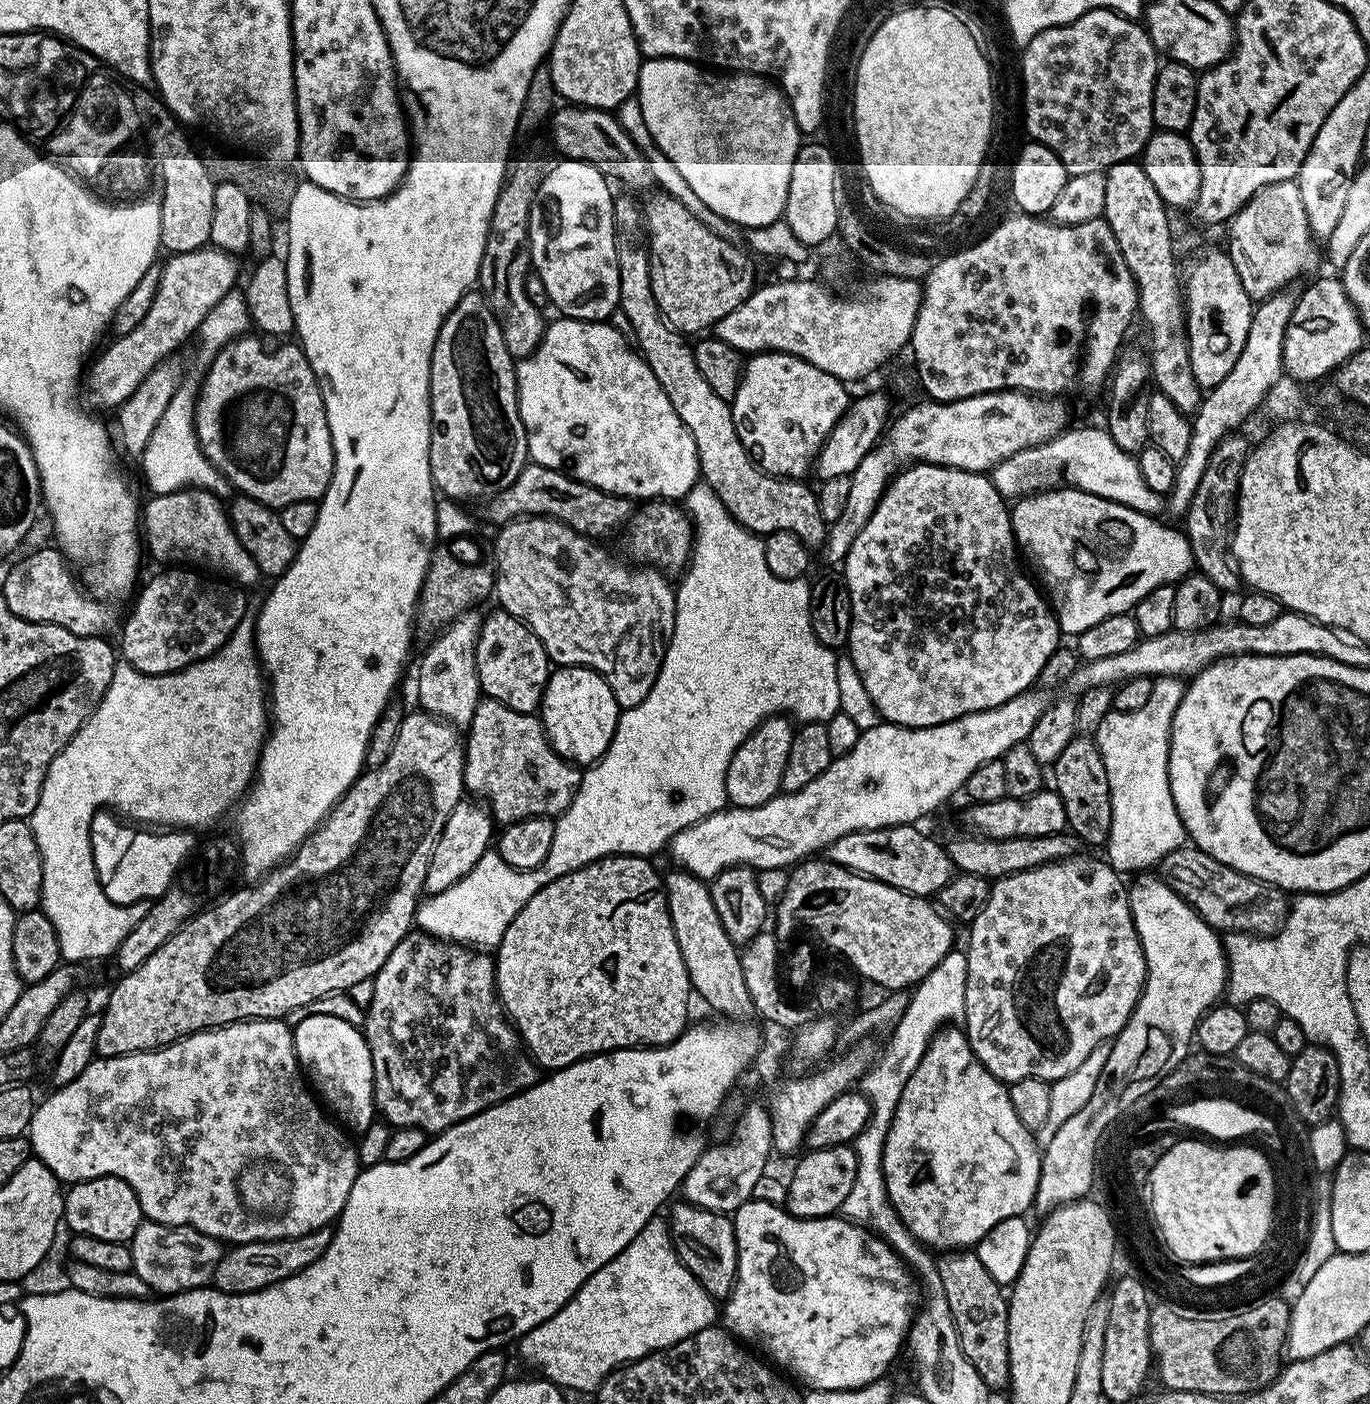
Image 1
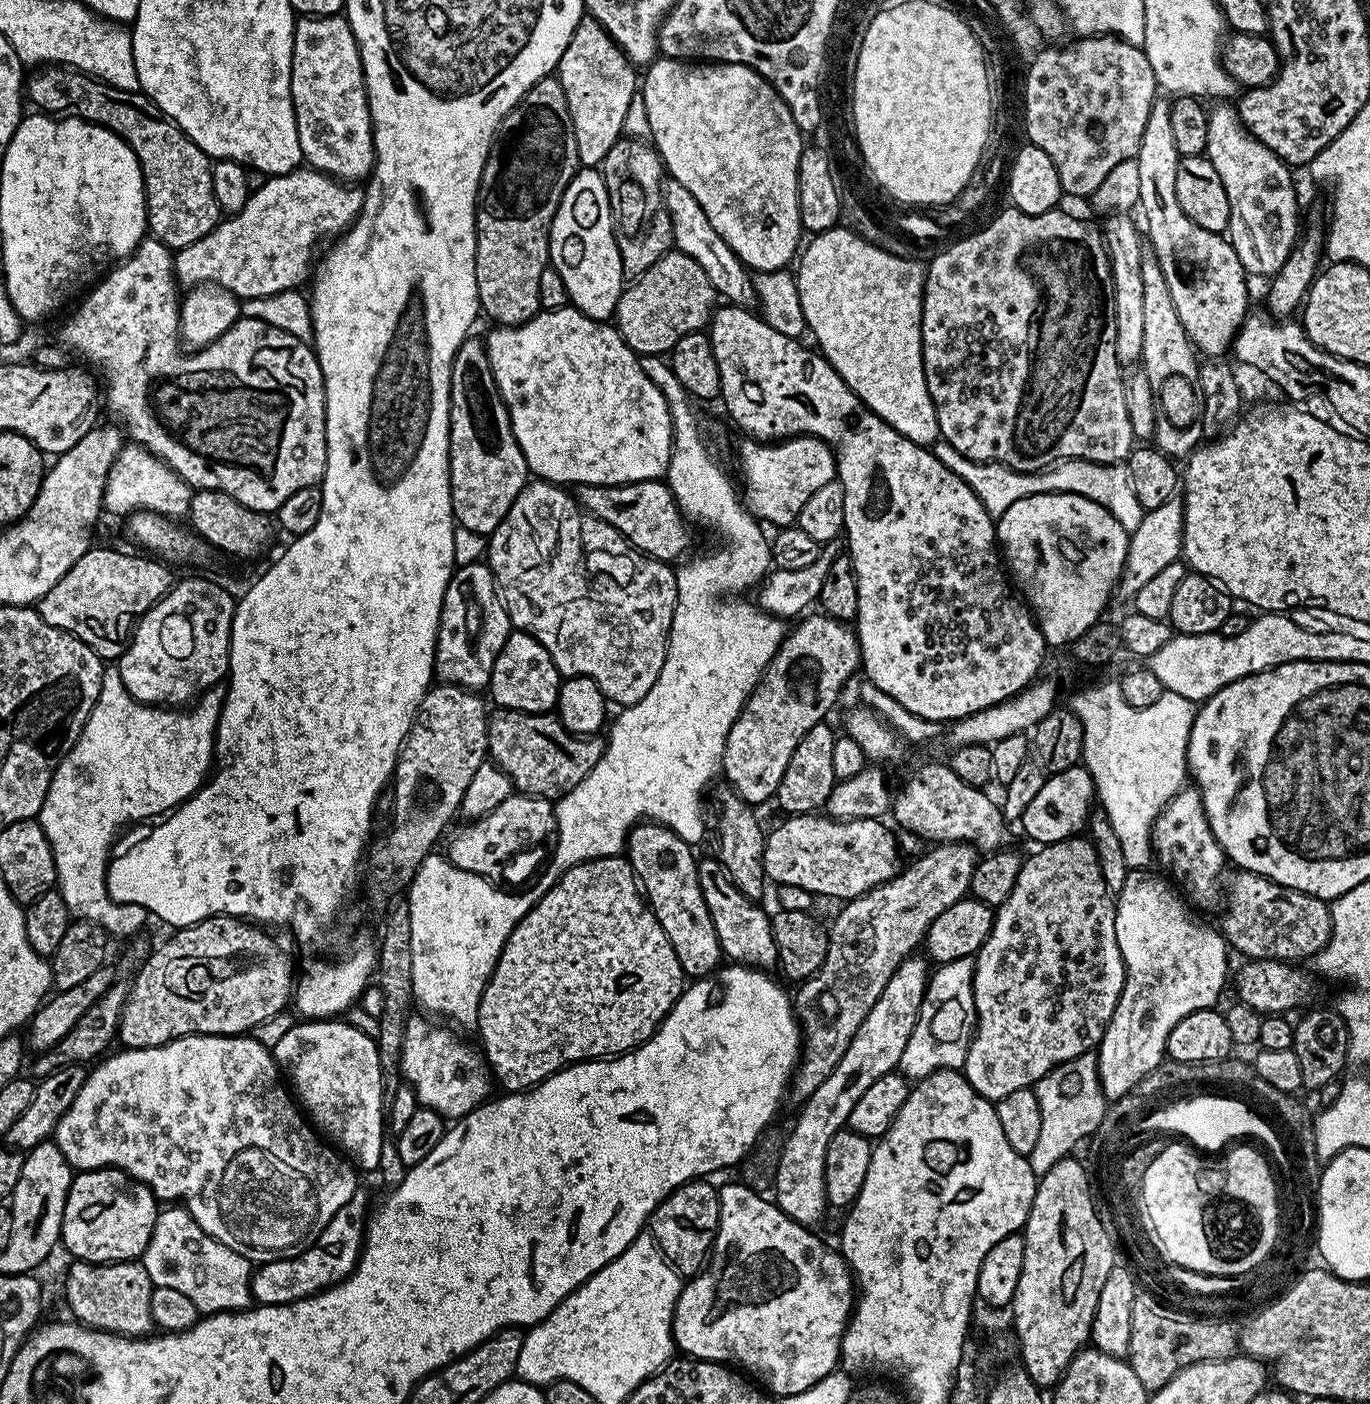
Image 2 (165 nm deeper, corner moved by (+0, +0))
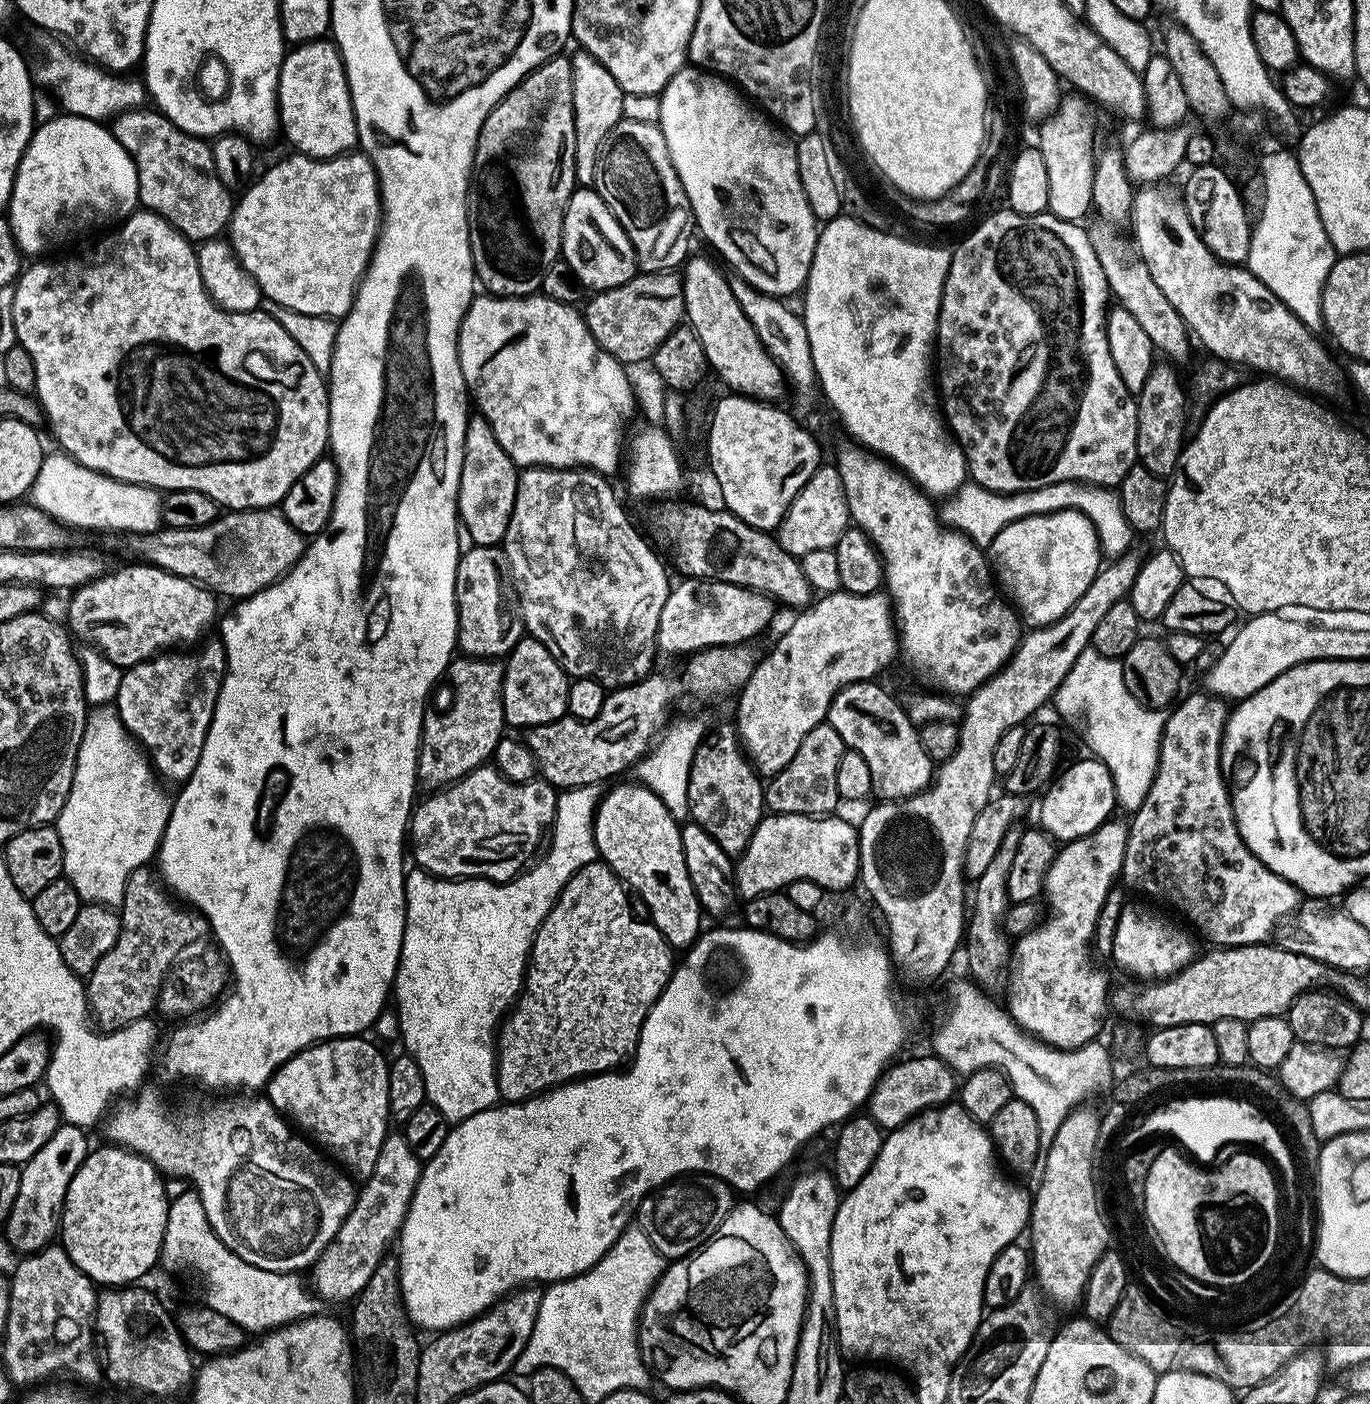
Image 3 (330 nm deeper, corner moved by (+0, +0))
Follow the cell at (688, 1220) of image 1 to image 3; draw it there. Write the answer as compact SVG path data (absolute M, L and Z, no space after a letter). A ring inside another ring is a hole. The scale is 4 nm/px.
M688 1174L649 1192L636 1209L634 1220L663 1256L669 1261L680 1262L703 1248L720 1231L728 1211L734 1207L732 1196L733 1189L717 1176Z

